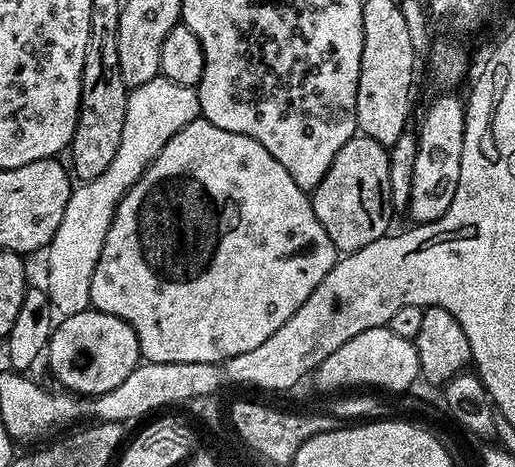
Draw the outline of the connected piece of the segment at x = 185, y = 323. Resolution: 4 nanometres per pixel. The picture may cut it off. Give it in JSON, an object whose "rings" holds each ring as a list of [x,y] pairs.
{"rings":[[[197,119],[170,138],[138,183],[132,185],[120,200],[103,243],[102,254],[91,276],[89,304],[103,313],[117,314],[125,321],[131,321],[138,335],[141,358],[145,362],[214,365],[226,362],[234,355],[254,351],[254,347],[266,343],[266,339],[270,339],[270,335],[274,335],[274,331],[278,331],[278,327],[282,327],[282,323],[286,323],[286,319],[290,319],[290,315],[294,315],[294,311],[306,303],[314,287],[326,279],[337,260],[338,250],[334,243],[330,243],[330,235],[326,235],[322,223],[318,223],[311,196],[298,187],[298,183],[294,183],[290,171],[286,171],[286,167],[282,167],[282,163],[278,163],[278,159],[274,159],[274,155],[270,155],[262,143],[234,131],[222,131],[222,127],[214,127],[214,123]]]}

